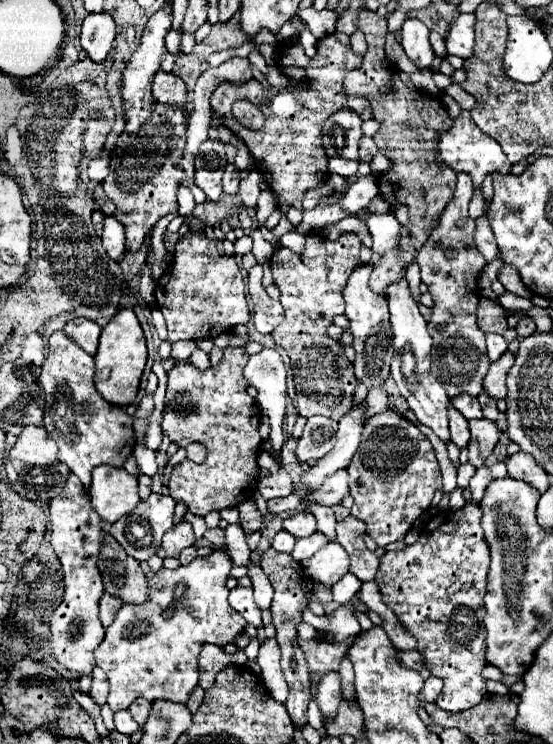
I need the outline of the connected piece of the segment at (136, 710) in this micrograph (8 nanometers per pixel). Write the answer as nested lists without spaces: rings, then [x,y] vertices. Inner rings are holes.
[[[139,697],[137,701],[133,701],[133,705],[129,707],[131,709],[131,715],[133,715],[133,719],[143,727],[143,723],[147,721],[147,717],[149,717],[149,709],[151,709],[151,703],[149,701],[145,701],[143,697]]]

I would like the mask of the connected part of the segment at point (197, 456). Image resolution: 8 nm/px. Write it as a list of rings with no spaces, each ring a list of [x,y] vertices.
[[[199,442],[191,443],[187,446],[187,457],[193,462],[204,462],[207,456],[207,450]]]

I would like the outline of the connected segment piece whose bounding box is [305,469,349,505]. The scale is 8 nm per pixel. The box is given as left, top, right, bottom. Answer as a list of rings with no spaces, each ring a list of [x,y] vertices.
[[[347,469],[337,471],[333,477],[327,477],[327,481],[315,491],[309,493],[305,499],[309,503],[321,503],[321,505],[339,505],[349,495],[349,473]]]

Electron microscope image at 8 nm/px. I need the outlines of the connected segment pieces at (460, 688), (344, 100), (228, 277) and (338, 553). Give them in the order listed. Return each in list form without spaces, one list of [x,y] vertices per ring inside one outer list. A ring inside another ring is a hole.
[[[467,501],[467,505],[459,511],[451,511],[451,509],[445,509],[445,511],[439,511],[435,513],[429,523],[425,525],[425,529],[421,531],[421,537],[413,543],[413,545],[407,545],[405,549],[401,551],[387,551],[381,559],[379,559],[379,569],[377,569],[377,585],[379,585],[379,591],[383,595],[383,603],[399,617],[399,621],[407,627],[407,631],[417,639],[417,651],[423,655],[423,661],[427,665],[427,669],[431,671],[431,675],[443,679],[443,691],[441,695],[437,697],[437,705],[445,711],[465,711],[465,709],[471,709],[475,707],[481,697],[487,693],[487,687],[485,687],[485,677],[481,675],[483,667],[487,665],[485,661],[485,625],[483,625],[483,613],[485,613],[485,607],[483,607],[483,595],[485,595],[485,579],[487,579],[487,567],[489,567],[489,547],[485,543],[485,537],[483,537],[483,529],[481,529],[481,509],[479,505],[475,505],[473,501]]]
[[[327,35],[319,39],[315,57],[307,57],[303,45],[299,41],[283,43],[277,53],[279,71],[289,79],[287,87],[265,89],[257,79],[249,79],[245,85],[221,83],[211,95],[211,107],[217,109],[225,117],[225,125],[245,141],[249,147],[255,169],[259,169],[267,181],[267,185],[277,195],[277,201],[293,203],[301,199],[303,191],[321,187],[327,179],[329,157],[319,143],[319,131],[323,121],[339,107],[349,107],[357,111],[361,117],[371,117],[371,105],[365,99],[349,97],[343,91],[343,77],[353,69],[361,67],[361,57],[351,51],[351,47],[341,45],[335,35]],[[237,99],[249,99],[265,113],[265,125],[259,131],[247,131],[239,121],[235,121],[231,107]],[[277,103],[277,105],[275,105]]]
[[[187,233],[175,245],[173,263],[171,263],[171,267],[167,267],[163,277],[157,281],[155,299],[157,299],[157,307],[165,315],[171,343],[181,341],[181,339],[215,339],[221,333],[231,331],[235,325],[249,321],[249,307],[247,307],[247,299],[245,299],[243,275],[237,267],[235,257],[221,255],[215,247],[215,241],[211,241],[209,237],[199,235],[199,233]]]
[[[327,543],[319,553],[303,563],[307,577],[323,585],[335,585],[349,573],[349,553],[337,543]]]

